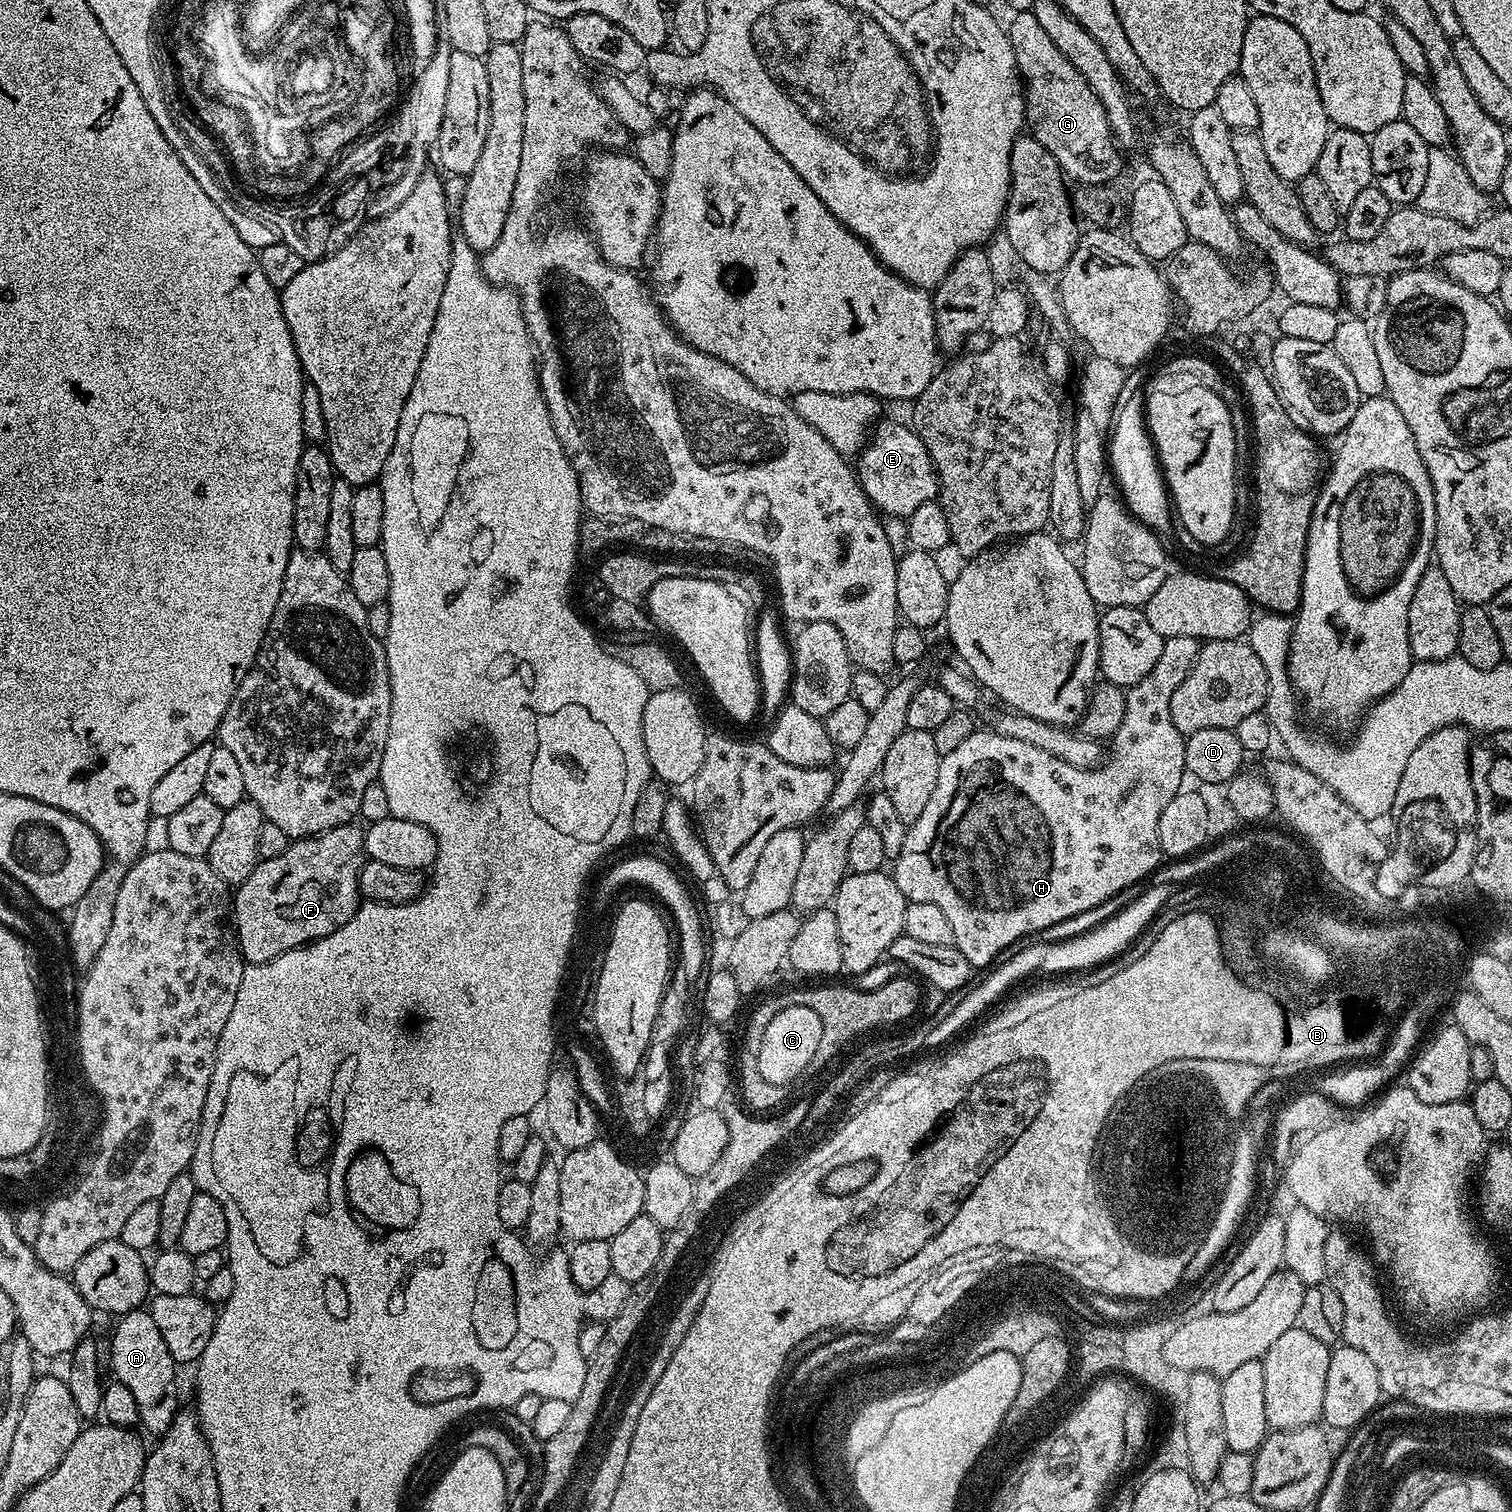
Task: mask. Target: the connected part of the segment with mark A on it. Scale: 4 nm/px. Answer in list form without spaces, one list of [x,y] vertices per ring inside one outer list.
[[[151,1311],[128,1312],[115,1323],[116,1329],[112,1332],[112,1372],[116,1375],[113,1376],[115,1383],[128,1387],[134,1402],[138,1402],[139,1427],[144,1427],[152,1438],[159,1438],[171,1430],[181,1407],[180,1396],[176,1393],[176,1359],[170,1350],[166,1350],[166,1341],[158,1331]]]

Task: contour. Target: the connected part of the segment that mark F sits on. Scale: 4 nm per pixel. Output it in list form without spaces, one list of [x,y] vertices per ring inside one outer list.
[[[359,823],[343,824],[319,835],[296,838],[278,858],[261,860],[234,892],[234,927],[240,952],[248,964],[261,964],[286,954],[286,950],[301,948],[313,940],[334,934],[350,918],[354,918],[362,903],[360,867],[364,865],[364,828]]]

